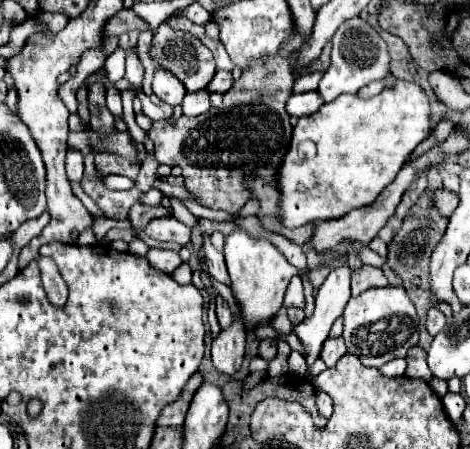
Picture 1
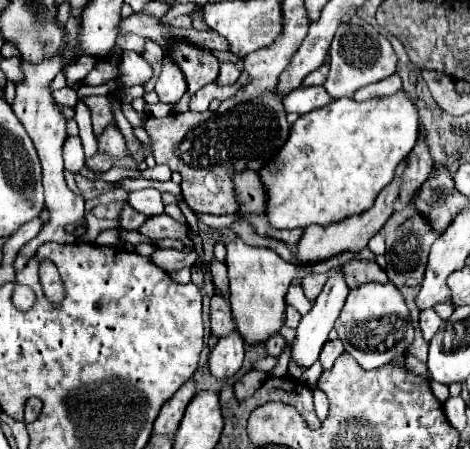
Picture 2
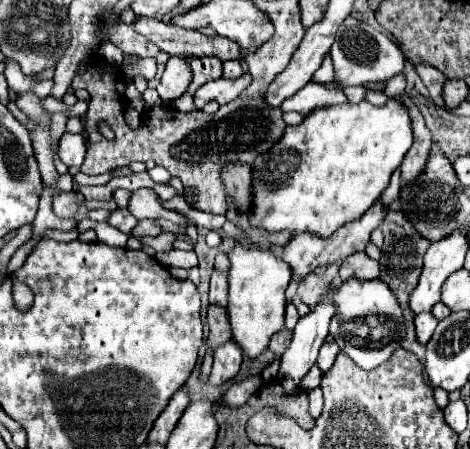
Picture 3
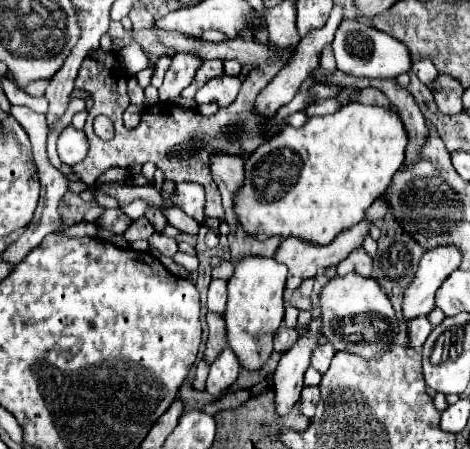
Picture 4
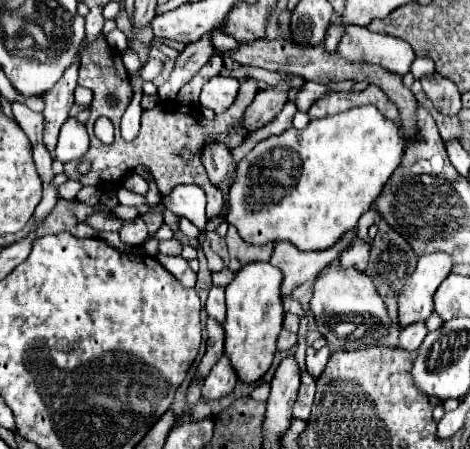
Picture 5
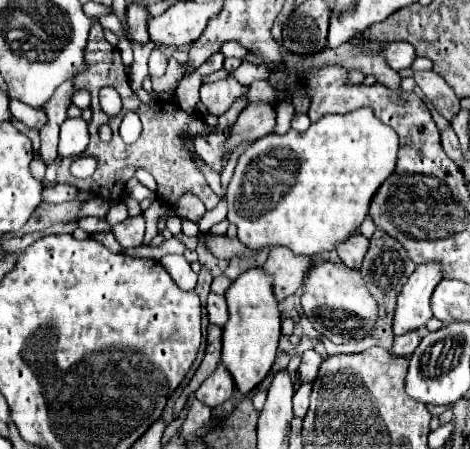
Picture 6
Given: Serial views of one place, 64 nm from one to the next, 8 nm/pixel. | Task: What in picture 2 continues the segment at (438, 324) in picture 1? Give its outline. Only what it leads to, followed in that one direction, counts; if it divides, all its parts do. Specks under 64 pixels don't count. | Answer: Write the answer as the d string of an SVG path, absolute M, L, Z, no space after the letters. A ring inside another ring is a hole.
M432 308L420 312L420 328L422 328L424 340L430 340L436 334L436 330L440 328L440 324L442 324L442 318Z

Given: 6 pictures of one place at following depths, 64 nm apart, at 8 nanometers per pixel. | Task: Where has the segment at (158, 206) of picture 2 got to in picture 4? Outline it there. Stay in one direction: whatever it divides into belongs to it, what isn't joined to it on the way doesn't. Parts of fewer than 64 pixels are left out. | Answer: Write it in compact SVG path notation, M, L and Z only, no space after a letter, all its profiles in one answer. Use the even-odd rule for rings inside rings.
M134 200L134 202L130 202L128 206L124 206L122 212L124 212L130 220L136 220L136 218L144 216L144 212L146 212L146 202L144 202L144 200ZM168 208L166 210L162 210L162 212L167 218L168 223L176 227L181 232L189 235L196 235L198 233L200 228L199 224L179 208Z

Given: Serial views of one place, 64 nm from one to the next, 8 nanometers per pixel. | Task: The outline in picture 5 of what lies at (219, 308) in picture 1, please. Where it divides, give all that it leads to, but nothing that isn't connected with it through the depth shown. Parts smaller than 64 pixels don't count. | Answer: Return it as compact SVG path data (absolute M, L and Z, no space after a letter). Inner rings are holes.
M208 318L206 330L208 330L206 354L204 354L202 362L196 368L196 372L198 372L200 378L206 378L208 372L212 370L212 366L216 364L216 360L220 360L220 356L224 354L224 328L222 328L222 324L218 324L216 320Z

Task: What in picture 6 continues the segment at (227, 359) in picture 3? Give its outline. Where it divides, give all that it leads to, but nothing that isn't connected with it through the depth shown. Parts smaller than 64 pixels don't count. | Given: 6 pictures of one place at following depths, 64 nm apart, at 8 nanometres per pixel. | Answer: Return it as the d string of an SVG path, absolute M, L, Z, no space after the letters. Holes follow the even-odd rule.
M220 364L216 368L216 372L196 390L196 400L200 400L204 406L208 408L218 408L220 404L224 404L234 392L234 382L232 376L228 374L228 370Z

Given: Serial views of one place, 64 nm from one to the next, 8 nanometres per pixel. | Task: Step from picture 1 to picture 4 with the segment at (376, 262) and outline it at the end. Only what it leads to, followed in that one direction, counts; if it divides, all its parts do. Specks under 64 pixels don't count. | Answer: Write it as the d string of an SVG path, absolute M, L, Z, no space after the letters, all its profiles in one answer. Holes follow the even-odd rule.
M246 256L236 262L234 276L228 280L228 304L224 312L228 330L228 348L236 352L240 366L256 372L272 354L272 338L284 318L284 284L288 270L274 258Z

